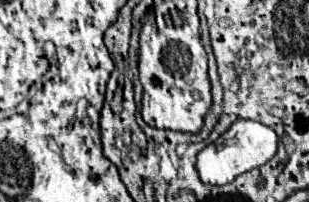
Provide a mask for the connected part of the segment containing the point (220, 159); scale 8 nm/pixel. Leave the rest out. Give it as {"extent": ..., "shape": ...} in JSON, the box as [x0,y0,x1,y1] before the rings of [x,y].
{"extent":[196,119,278,185],"shape":[[[240,119],[240,121],[234,121],[214,143],[206,145],[198,153],[196,169],[200,173],[202,183],[226,185],[226,183],[234,181],[238,175],[242,175],[250,169],[256,169],[256,167],[264,165],[266,161],[270,161],[274,157],[276,149],[278,149],[278,137],[270,127],[266,127],[258,121]]]}

